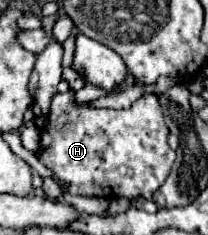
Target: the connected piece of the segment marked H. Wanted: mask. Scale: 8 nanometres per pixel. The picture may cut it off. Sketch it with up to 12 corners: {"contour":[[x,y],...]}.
{"contour":[[158,97],[52,99],[38,159],[86,197],[146,197],[176,153]]}

